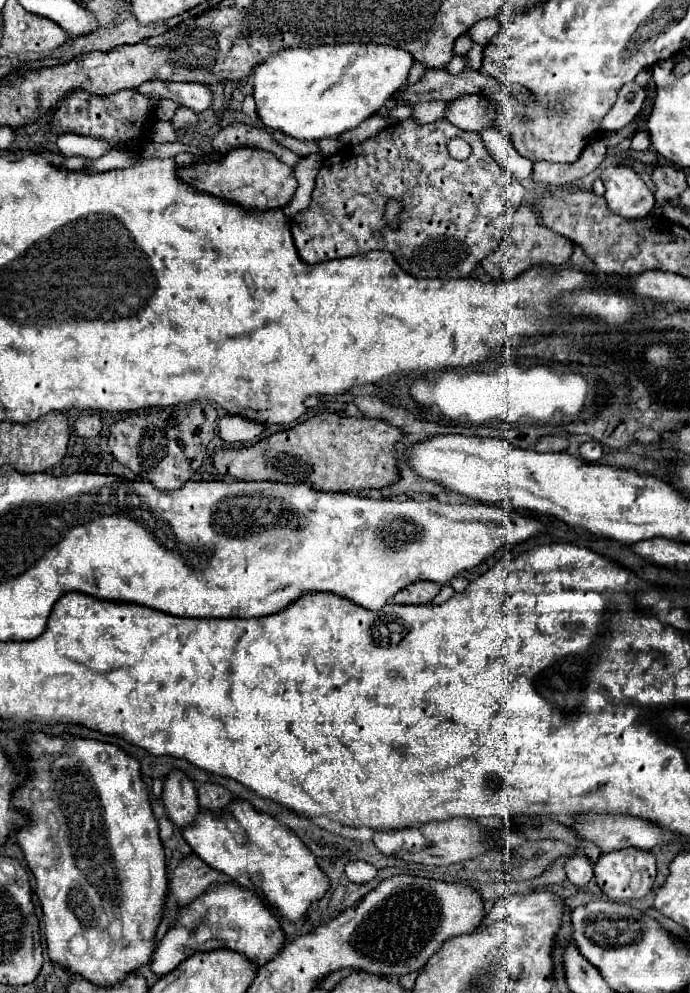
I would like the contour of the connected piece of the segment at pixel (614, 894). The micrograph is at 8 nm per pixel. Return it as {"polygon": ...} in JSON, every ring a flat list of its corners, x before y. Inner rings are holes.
{"polygon":[[624,848,624,850,614,850,608,854,602,854,594,866,594,872,596,872,598,886,610,900,628,902,634,898,642,898,652,890,654,878,656,878,656,860,648,850]]}

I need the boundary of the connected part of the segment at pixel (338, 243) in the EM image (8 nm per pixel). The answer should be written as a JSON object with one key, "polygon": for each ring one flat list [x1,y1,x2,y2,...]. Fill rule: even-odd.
{"polygon":[[408,118,386,126,382,132,362,142,358,146,358,156,350,150,342,150,324,160,316,176,312,202,290,220,290,228,298,256,306,264,386,250,414,278,468,278,482,258,494,252,506,230,512,226,512,216,520,208,522,196,524,188,520,182,498,166,476,132,460,130,444,118,424,126],[456,136,472,146,472,154,462,162,454,160,446,148,448,140],[390,200,402,204,396,228,388,226,384,218,384,208]]}

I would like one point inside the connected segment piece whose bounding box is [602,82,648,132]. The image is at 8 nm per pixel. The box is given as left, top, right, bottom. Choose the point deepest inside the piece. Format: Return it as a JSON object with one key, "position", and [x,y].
{"position":[631,98]}

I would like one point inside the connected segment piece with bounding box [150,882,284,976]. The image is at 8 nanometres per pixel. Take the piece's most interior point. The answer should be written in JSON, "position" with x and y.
{"position":[225,916]}

